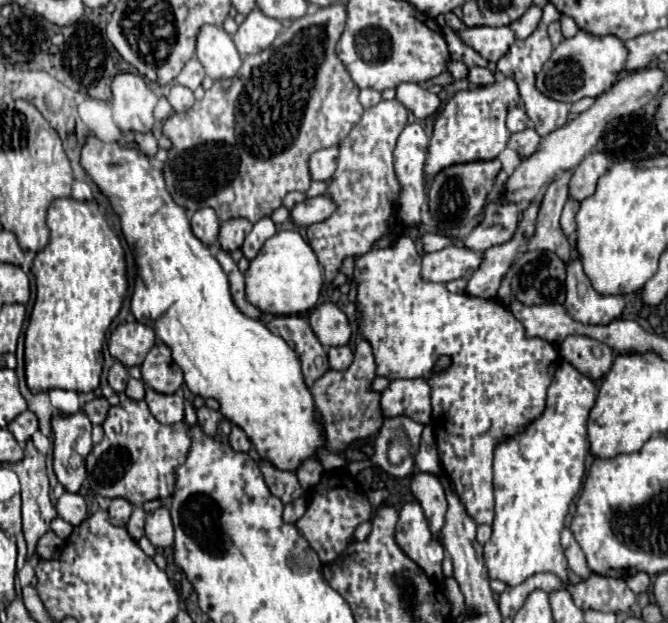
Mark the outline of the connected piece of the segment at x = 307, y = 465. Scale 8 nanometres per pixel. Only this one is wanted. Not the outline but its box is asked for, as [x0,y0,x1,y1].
[296,457,322,489]

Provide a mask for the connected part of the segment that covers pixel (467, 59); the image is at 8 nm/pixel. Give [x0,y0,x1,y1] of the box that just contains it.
[462,47,488,67]

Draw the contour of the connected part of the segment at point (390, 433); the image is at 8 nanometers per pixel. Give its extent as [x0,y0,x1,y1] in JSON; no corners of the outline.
[372,417,422,477]

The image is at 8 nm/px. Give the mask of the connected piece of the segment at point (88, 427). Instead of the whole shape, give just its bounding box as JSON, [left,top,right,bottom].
[52,411,92,493]

